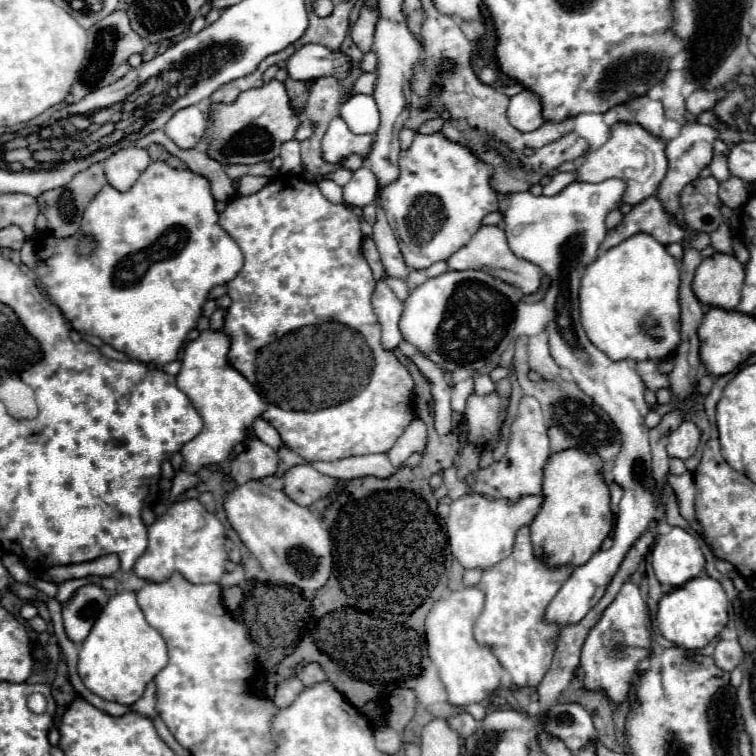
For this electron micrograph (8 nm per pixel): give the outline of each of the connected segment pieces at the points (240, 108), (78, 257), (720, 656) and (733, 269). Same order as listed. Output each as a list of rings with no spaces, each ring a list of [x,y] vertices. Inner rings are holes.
[[[271,79],[263,87],[239,93],[231,105],[223,101],[209,103],[207,131],[203,137],[205,153],[221,165],[253,165],[259,161],[271,161],[279,155],[281,145],[293,139],[297,127],[299,115],[289,107],[285,85]]]
[[[153,161],[143,173],[141,177],[137,179],[137,183],[121,193],[117,189],[113,189],[111,185],[105,185],[97,197],[87,205],[85,209],[85,215],[83,215],[83,223],[81,223],[81,229],[77,235],[69,237],[69,239],[55,239],[51,237],[49,233],[45,235],[39,235],[35,239],[35,245],[37,245],[37,257],[39,257],[39,263],[37,263],[37,269],[35,269],[35,277],[45,285],[51,301],[55,301],[55,305],[59,305],[59,309],[63,311],[63,315],[71,321],[71,325],[77,329],[77,331],[85,331],[85,333],[91,333],[91,335],[97,335],[99,339],[103,339],[103,343],[111,345],[113,349],[125,353],[129,359],[137,359],[137,361],[143,361],[143,363],[153,363],[153,365],[165,365],[165,363],[171,363],[177,359],[177,353],[179,349],[183,347],[185,343],[185,337],[191,329],[195,329],[197,325],[197,319],[201,317],[201,307],[203,303],[207,301],[207,295],[209,291],[215,287],[215,285],[223,285],[227,281],[231,281],[239,269],[243,267],[243,253],[241,249],[237,247],[237,243],[219,227],[219,215],[215,211],[215,199],[211,195],[211,189],[209,189],[209,181],[193,171],[187,171],[187,169],[173,169],[169,167],[167,163],[161,163],[161,161]],[[83,237],[91,237],[97,245],[93,249],[93,253],[89,255],[83,255],[79,253],[79,241]]]
[[[719,641],[713,653],[713,661],[723,671],[733,671],[743,661],[743,649],[739,641]]]
[[[715,253],[697,267],[693,293],[703,305],[735,311],[741,299],[743,279],[745,269],[733,255]]]

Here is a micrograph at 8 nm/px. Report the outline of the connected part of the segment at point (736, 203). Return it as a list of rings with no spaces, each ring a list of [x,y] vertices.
[[[729,177],[719,187],[719,199],[723,205],[727,205],[731,209],[741,209],[749,199],[745,183],[739,181],[739,177]]]

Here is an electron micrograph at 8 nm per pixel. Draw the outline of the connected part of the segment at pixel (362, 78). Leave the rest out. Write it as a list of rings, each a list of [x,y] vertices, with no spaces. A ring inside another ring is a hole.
[[[363,73],[355,81],[355,87],[349,91],[351,95],[355,93],[365,93],[365,95],[373,95],[373,89],[375,89],[375,77],[377,73]]]

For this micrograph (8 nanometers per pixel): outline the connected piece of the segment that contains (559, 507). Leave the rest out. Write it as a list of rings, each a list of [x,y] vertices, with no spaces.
[[[561,449],[559,453],[551,453],[545,469],[543,469],[543,503],[539,513],[531,521],[531,541],[537,557],[543,557],[549,565],[583,565],[591,559],[593,553],[599,551],[603,539],[613,529],[613,513],[609,509],[609,487],[603,479],[603,461],[595,457],[595,453],[587,453],[583,449]]]

